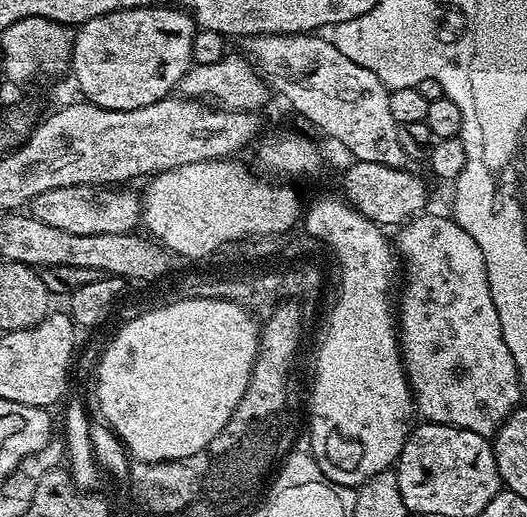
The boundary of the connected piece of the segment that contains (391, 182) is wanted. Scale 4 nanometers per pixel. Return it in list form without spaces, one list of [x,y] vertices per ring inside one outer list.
[[[359,161],[349,164],[348,172],[344,175],[343,198],[370,221],[381,225],[403,225],[425,210],[424,202],[428,199],[428,191],[424,188],[423,181],[412,175],[411,170],[403,171],[386,165]]]

